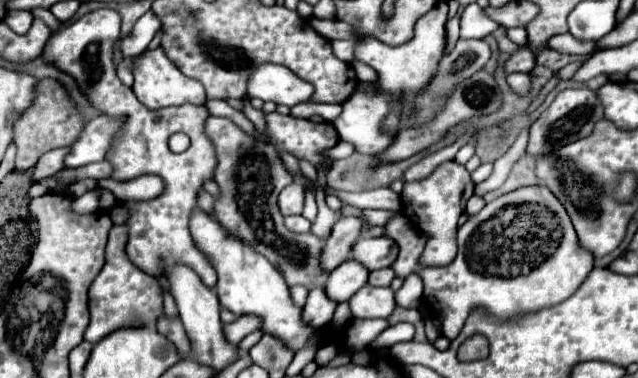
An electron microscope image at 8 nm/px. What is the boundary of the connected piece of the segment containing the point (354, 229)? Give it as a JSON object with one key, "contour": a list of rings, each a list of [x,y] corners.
{"contour":[[[340,217],[340,221],[332,227],[332,235],[322,253],[322,267],[326,271],[336,269],[340,263],[350,259],[352,247],[362,235],[362,227],[364,219],[360,217]]]}

